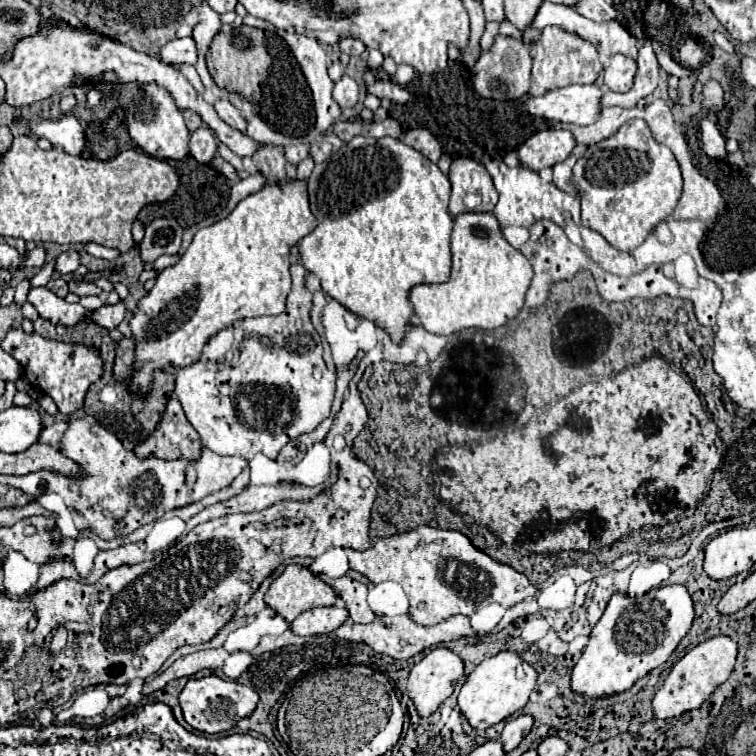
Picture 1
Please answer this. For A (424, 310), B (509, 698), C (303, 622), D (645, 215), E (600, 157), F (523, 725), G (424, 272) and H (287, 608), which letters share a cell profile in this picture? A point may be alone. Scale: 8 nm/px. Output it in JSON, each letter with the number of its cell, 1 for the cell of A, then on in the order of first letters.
{"A":1,"B":2,"C":3,"D":4,"E":4,"F":5,"G":6,"H":7}

